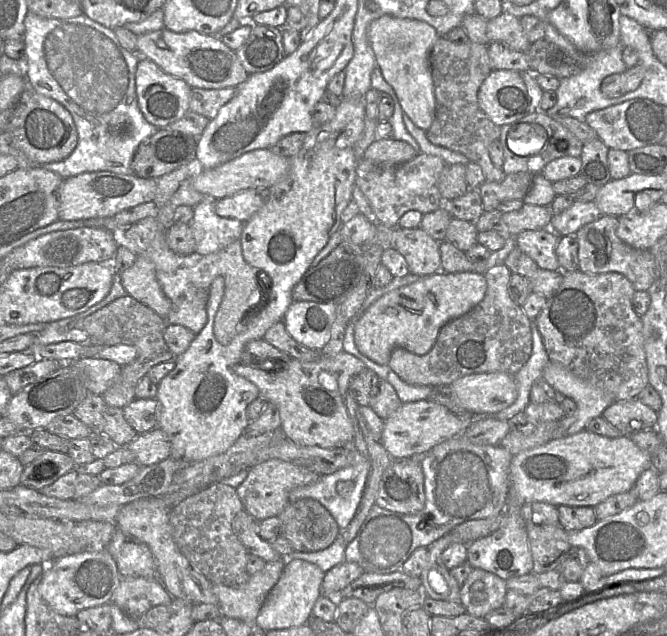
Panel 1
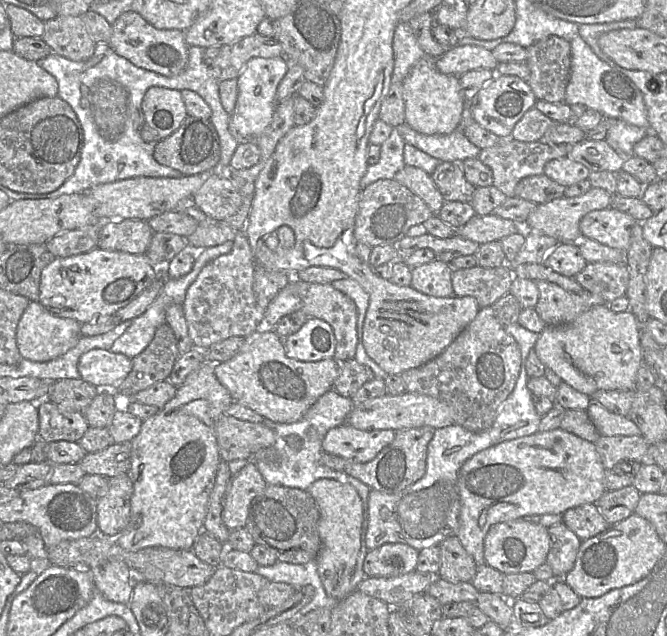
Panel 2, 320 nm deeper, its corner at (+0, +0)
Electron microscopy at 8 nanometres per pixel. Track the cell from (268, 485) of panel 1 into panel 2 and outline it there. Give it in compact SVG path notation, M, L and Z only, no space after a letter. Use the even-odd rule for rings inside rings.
M248 461L240 472L233 475L222 509L222 521L229 530L245 526L252 501L266 486L254 461Z

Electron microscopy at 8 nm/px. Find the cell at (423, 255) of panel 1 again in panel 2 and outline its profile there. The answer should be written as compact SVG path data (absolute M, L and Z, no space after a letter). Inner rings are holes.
M433 261L412 268L411 287L433 297L450 297L454 295L452 286L452 269L446 262Z

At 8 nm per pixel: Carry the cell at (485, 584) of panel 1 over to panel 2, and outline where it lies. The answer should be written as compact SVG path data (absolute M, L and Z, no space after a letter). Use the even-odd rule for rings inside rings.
M560 428L505 441L468 459L461 467L457 487L460 498L457 537L477 566L485 564L484 539L490 527L535 515L561 514L585 504L597 504L607 492L606 470L594 443Z

